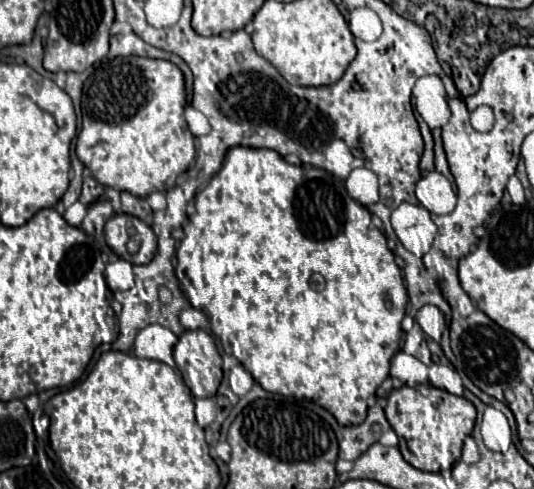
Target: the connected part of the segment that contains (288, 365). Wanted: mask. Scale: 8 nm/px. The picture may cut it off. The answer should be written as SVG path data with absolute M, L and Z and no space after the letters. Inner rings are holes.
M233 147L217 177L209 181L209 185L195 195L197 213L189 217L185 227L183 241L177 245L177 269L175 275L183 287L187 287L187 277L193 287L195 307L209 319L211 331L221 339L223 347L229 347L229 353L253 375L253 379L271 393L309 399L327 409L339 425L359 425L367 417L367 399L377 391L377 387L389 377L389 363L393 355L401 349L401 321L407 309L407 289L403 285L401 269L395 263L393 253L387 247L385 235L371 223L371 213L361 203L353 201L345 191L345 185L339 177L315 169L315 177L309 177L305 167L295 167L283 161L283 157L271 149L249 149L249 147ZM319 273L325 277L325 289L317 291L311 287L311 275Z

